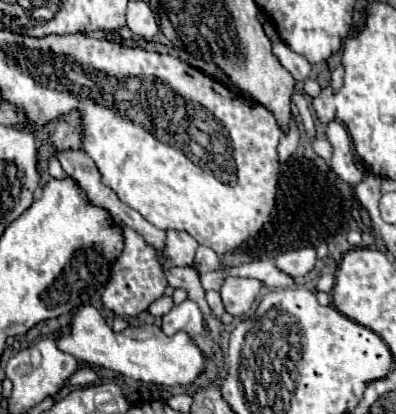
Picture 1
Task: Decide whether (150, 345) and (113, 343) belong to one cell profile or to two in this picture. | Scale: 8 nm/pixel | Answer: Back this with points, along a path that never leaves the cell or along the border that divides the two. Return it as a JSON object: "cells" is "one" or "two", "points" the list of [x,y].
{"cells":"one","points":[[121,352]]}

